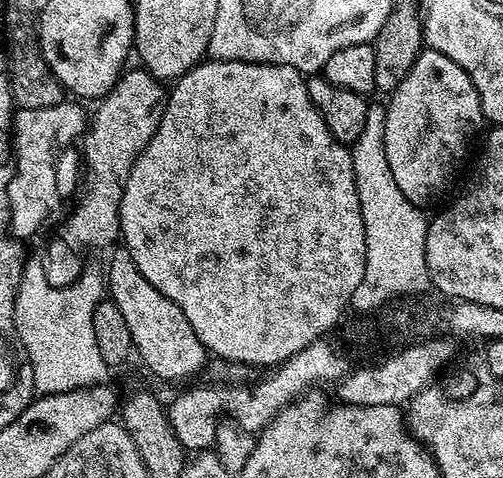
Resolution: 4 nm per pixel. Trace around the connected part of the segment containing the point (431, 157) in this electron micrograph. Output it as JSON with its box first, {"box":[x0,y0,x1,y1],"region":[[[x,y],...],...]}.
{"box":[385,50,481,208],"region":[[[422,50],[406,79],[388,96],[385,109],[387,161],[403,197],[420,208],[431,202],[452,181],[481,123],[481,102],[471,77],[451,57]]]}

